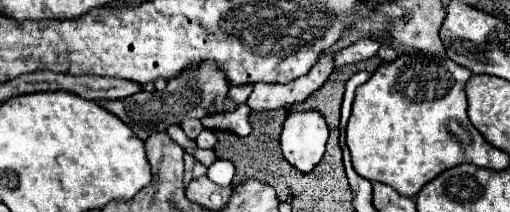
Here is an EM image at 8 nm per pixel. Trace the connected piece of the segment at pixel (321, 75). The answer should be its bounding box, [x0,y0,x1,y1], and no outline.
[246,55,332,111]

